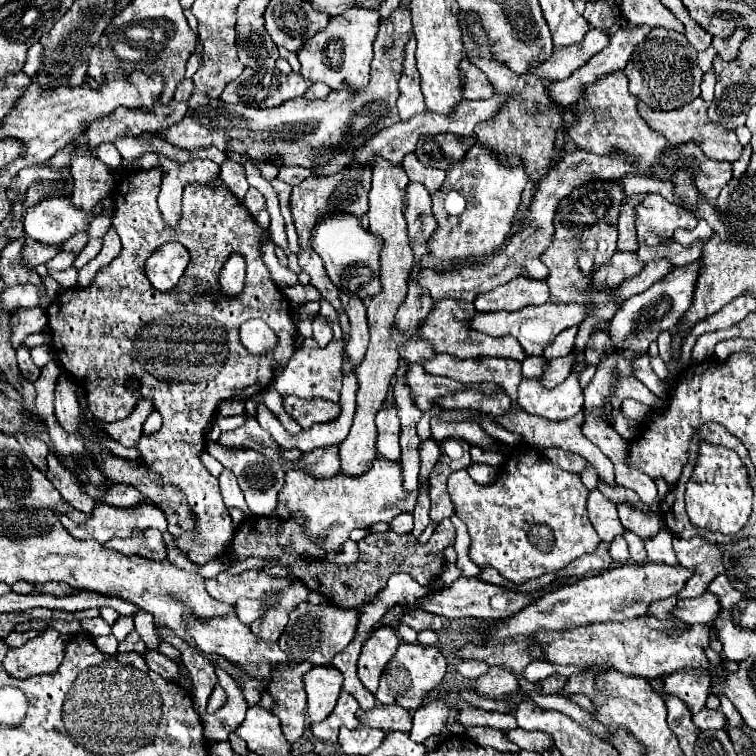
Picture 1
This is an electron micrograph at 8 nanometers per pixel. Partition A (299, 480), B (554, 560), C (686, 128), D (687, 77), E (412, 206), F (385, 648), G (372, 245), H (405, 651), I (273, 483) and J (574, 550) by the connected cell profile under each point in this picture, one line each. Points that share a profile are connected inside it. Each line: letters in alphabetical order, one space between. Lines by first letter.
A
B J
C
D
E
F
G
H
I

